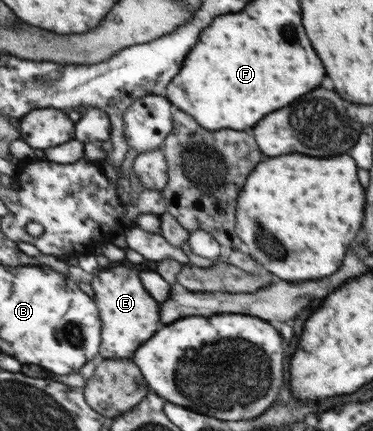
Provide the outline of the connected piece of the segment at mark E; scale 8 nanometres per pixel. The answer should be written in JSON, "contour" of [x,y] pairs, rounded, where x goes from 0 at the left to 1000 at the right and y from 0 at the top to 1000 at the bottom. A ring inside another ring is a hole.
{"contour":[[[338,608],[295,629],[279,626],[252,638],[244,664],[273,738],[271,833],[351,833],[389,791],[442,759],[426,735],[426,703],[394,680],[383,661],[381,631],[365,629]]]}

